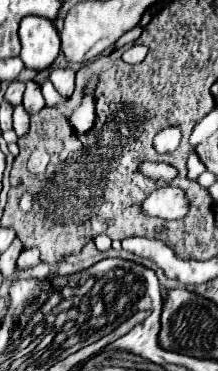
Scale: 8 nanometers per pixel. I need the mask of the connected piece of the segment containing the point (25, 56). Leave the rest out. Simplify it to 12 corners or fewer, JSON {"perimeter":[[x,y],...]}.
{"perimeter":[[25,17],[19,27],[21,61],[43,71],[59,55],[49,19]]}

